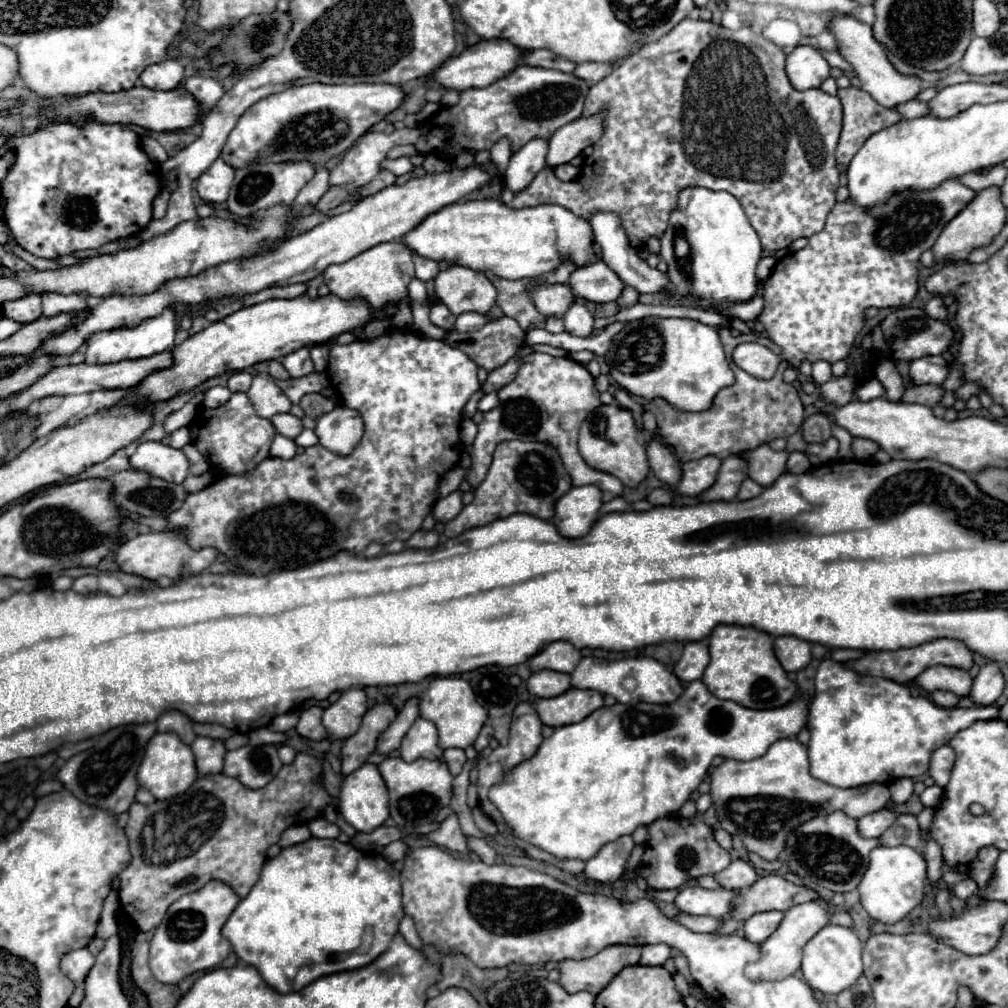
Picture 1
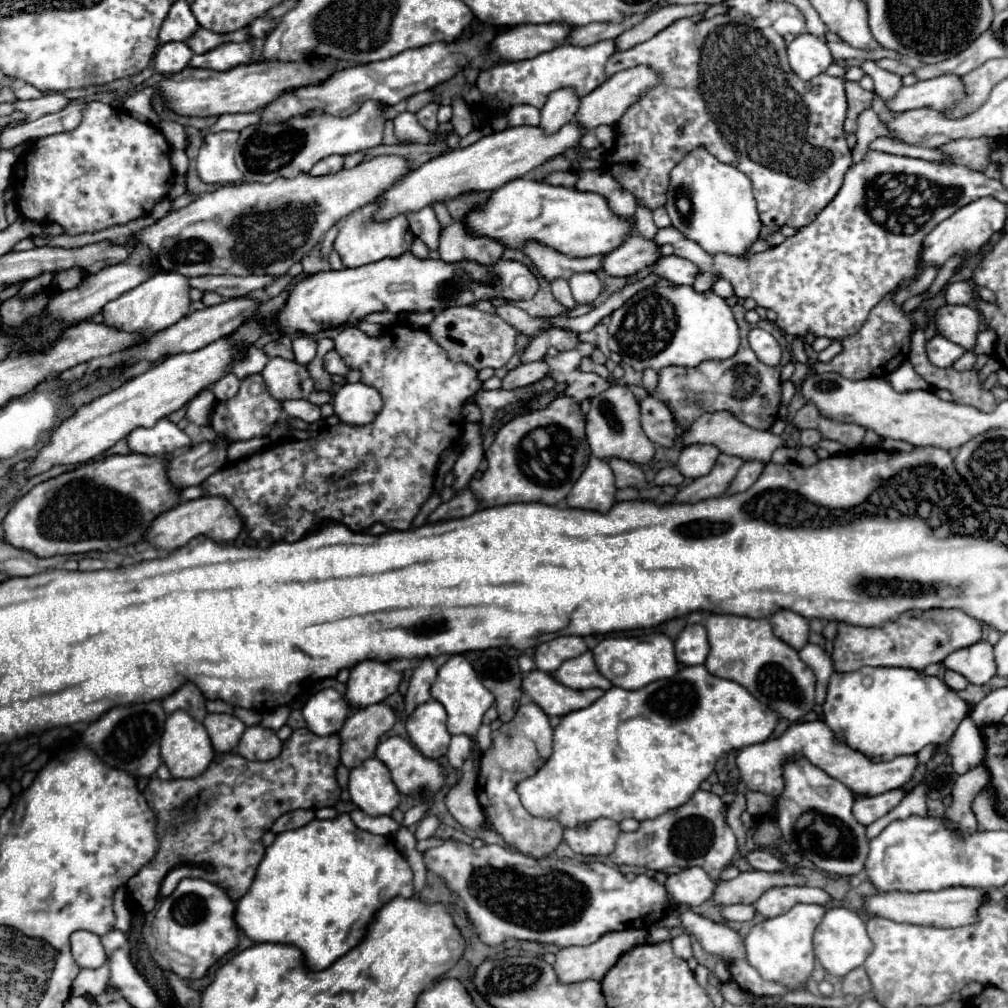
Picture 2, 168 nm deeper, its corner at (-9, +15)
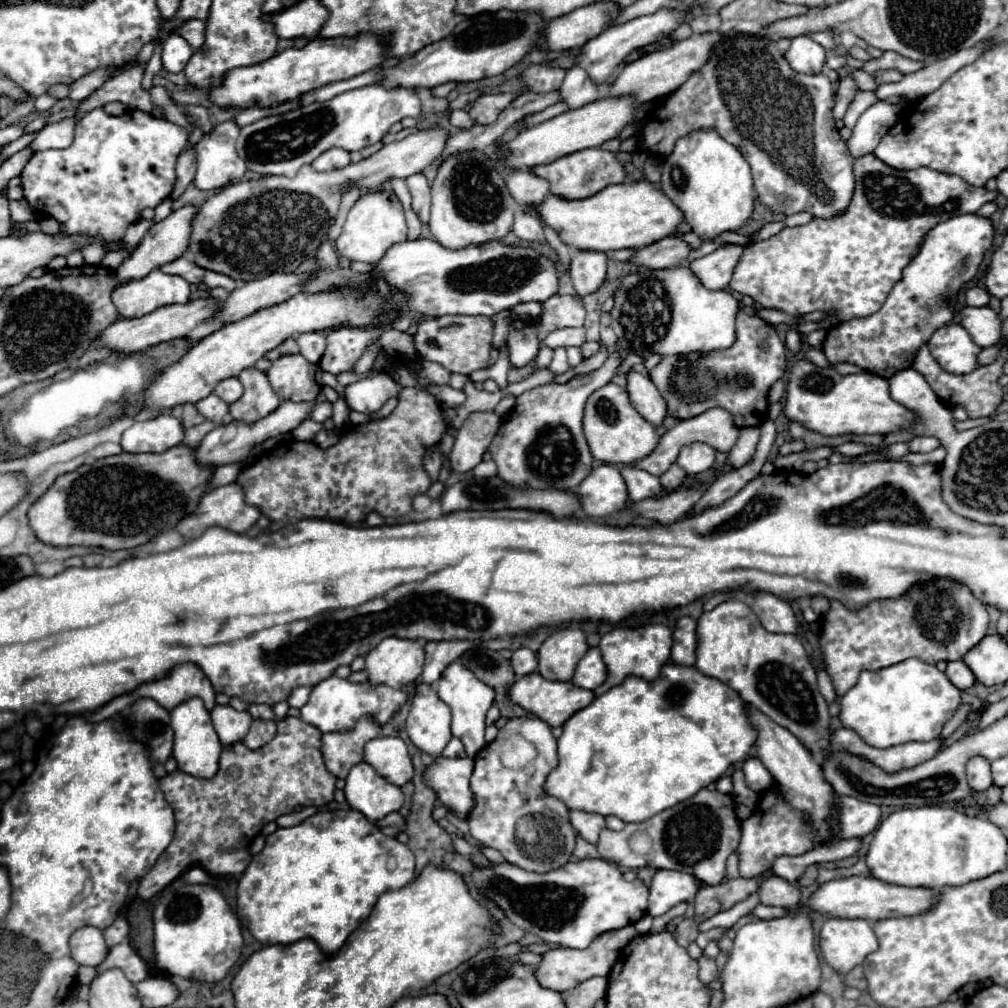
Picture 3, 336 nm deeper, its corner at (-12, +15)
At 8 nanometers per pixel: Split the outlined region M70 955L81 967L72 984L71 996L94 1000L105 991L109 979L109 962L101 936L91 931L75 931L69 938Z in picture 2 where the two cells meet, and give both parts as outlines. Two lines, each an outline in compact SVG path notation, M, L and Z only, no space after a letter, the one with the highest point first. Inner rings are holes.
M75 931L69 938L70 955L81 968L98 969L108 961L101 936L91 931Z
M109 962L98 969L81 968L72 984L71 996L85 996L94 1000L105 991L109 979Z

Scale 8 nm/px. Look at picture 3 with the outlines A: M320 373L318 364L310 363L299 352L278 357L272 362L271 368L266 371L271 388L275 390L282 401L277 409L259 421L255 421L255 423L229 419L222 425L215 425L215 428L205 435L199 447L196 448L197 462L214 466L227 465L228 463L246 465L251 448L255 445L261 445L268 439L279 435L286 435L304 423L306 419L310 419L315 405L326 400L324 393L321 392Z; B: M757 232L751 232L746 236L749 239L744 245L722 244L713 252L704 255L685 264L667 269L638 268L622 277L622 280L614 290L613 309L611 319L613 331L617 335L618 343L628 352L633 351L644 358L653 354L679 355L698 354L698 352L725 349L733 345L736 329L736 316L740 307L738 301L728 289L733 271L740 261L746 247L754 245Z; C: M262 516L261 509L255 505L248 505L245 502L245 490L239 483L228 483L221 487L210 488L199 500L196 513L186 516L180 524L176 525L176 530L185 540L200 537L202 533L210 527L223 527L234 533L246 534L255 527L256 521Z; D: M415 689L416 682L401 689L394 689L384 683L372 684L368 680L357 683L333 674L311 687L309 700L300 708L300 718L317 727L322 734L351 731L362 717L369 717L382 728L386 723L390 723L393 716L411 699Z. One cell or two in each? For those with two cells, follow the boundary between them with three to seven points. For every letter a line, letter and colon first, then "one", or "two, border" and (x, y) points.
A: two, border (320, 392), (311, 400), (295, 401), (285, 399), (282, 402)
B: two, border (688, 265), (690, 270), (708, 288), (727, 289)
C: one
D: one

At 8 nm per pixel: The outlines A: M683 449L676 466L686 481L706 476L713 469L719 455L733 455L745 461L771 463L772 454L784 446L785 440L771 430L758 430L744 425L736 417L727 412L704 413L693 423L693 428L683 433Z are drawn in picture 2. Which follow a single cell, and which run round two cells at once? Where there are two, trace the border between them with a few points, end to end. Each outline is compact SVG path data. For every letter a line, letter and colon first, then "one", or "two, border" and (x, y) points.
A: two, border (685, 446), (693, 442), (708, 443), (713, 444), (721, 452)

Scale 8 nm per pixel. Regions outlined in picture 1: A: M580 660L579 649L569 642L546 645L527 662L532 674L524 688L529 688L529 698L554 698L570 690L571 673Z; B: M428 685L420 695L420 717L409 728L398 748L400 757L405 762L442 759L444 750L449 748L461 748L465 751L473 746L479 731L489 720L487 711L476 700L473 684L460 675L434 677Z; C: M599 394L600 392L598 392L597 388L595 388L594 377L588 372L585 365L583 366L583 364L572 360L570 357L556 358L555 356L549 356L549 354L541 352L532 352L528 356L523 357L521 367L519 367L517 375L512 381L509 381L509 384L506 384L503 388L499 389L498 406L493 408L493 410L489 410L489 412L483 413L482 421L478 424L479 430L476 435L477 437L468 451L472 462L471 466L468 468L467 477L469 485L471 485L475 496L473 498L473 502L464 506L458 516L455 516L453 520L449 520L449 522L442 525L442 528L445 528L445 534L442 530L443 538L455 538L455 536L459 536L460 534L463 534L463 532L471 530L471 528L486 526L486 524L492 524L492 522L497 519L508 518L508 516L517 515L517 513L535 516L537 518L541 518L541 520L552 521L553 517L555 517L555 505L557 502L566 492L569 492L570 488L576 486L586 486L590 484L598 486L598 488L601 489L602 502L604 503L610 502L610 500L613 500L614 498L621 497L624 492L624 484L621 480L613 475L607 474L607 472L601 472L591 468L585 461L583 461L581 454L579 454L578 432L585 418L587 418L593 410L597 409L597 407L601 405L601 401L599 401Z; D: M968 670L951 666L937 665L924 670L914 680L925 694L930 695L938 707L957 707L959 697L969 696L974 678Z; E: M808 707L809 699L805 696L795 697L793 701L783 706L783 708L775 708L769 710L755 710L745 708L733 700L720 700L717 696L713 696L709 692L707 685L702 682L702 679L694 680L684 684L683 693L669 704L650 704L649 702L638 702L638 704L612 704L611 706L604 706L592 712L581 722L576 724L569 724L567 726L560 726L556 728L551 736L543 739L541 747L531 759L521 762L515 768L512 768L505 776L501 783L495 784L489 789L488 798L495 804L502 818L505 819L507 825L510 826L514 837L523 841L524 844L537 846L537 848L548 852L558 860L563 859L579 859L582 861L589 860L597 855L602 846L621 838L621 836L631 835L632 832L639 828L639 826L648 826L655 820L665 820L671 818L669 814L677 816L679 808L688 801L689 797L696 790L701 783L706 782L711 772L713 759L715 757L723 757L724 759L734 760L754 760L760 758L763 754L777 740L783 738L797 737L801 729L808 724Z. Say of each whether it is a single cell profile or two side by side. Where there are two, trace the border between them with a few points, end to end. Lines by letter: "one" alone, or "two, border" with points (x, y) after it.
A: two, border (532, 673), (542, 669), (570, 673)
B: two, border (419, 717), (428, 719), (434, 725), (437, 730), (437, 743), (443, 750)
C: two, border (572, 486), (558, 452), (550, 443), (506, 439), (494, 448), (486, 474), (473, 490)
D: two, border (929, 694), (936, 689), (941, 689), (952, 691), (958, 697)
E: one

